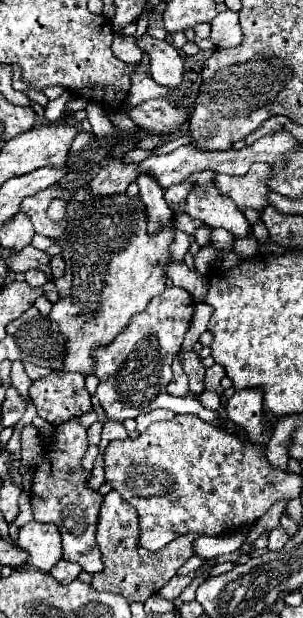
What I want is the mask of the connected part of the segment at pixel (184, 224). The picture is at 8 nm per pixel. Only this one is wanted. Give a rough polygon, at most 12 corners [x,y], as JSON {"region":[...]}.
{"region":[[179,213],[173,219],[179,231],[195,235],[203,227],[203,221]]}

